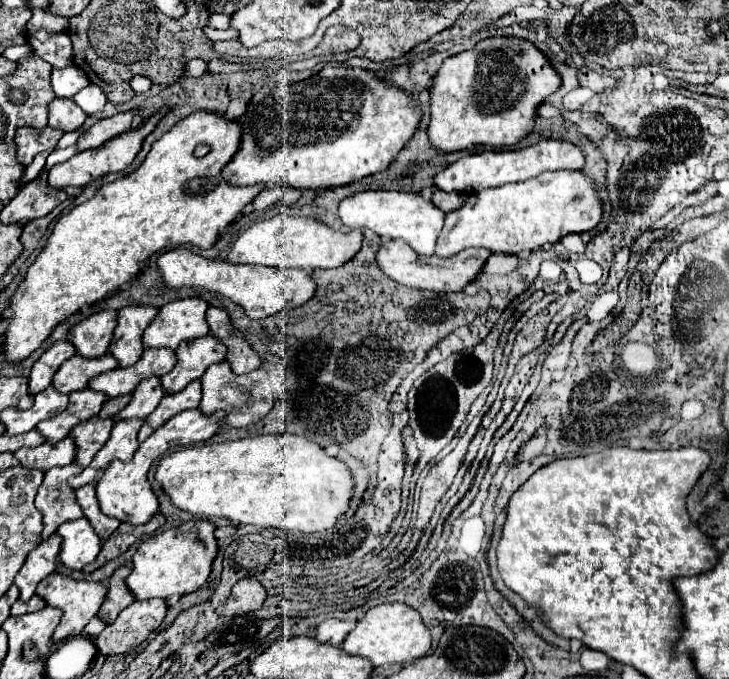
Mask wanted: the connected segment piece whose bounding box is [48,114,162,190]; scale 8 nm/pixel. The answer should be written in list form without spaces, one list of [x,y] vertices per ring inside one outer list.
[[[156,114],[152,116],[150,120],[146,120],[144,126],[140,126],[138,130],[132,130],[132,132],[124,132],[112,140],[108,140],[106,144],[102,144],[100,148],[94,148],[94,150],[84,150],[80,154],[76,154],[74,158],[62,162],[62,164],[56,164],[50,172],[48,172],[48,184],[56,190],[64,190],[68,186],[86,186],[88,182],[100,178],[100,176],[106,176],[110,172],[122,172],[130,166],[130,162],[134,160],[134,156],[140,152],[140,146],[142,146],[142,140],[154,130],[156,122],[162,118],[162,114]]]

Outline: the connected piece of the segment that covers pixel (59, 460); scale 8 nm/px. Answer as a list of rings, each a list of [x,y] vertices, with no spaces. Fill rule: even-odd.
[[[64,438],[62,442],[56,444],[40,444],[34,448],[20,448],[14,452],[14,456],[20,460],[22,466],[26,468],[40,468],[40,470],[48,470],[52,466],[66,466],[74,460],[76,456],[76,444],[74,438]]]

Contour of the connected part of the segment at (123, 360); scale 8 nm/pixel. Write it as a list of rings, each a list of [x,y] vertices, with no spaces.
[[[128,306],[118,312],[118,326],[110,344],[110,354],[120,362],[122,368],[134,366],[142,352],[142,334],[146,326],[156,318],[158,308],[154,306]]]

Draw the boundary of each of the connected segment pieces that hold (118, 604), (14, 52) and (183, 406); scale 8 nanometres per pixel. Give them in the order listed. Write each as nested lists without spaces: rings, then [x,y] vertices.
[[[120,566],[114,570],[114,574],[110,576],[110,584],[108,584],[108,594],[106,594],[106,600],[100,608],[100,618],[104,622],[114,622],[114,618],[118,618],[118,614],[130,606],[136,598],[134,594],[130,592],[130,588],[126,586],[126,576],[130,574],[130,568],[128,566]]]
[[[22,44],[22,46],[10,46],[10,48],[6,48],[2,56],[4,56],[6,60],[12,60],[12,62],[18,62],[18,60],[20,60],[22,56],[34,56],[34,54],[32,54],[30,46]]]
[[[200,380],[190,382],[190,386],[186,386],[180,392],[166,394],[162,398],[162,402],[158,404],[158,408],[146,418],[144,426],[140,428],[138,442],[144,442],[156,428],[160,428],[164,422],[168,422],[174,414],[190,410],[190,408],[198,408],[200,406],[200,398],[202,398],[202,384],[200,384]]]

